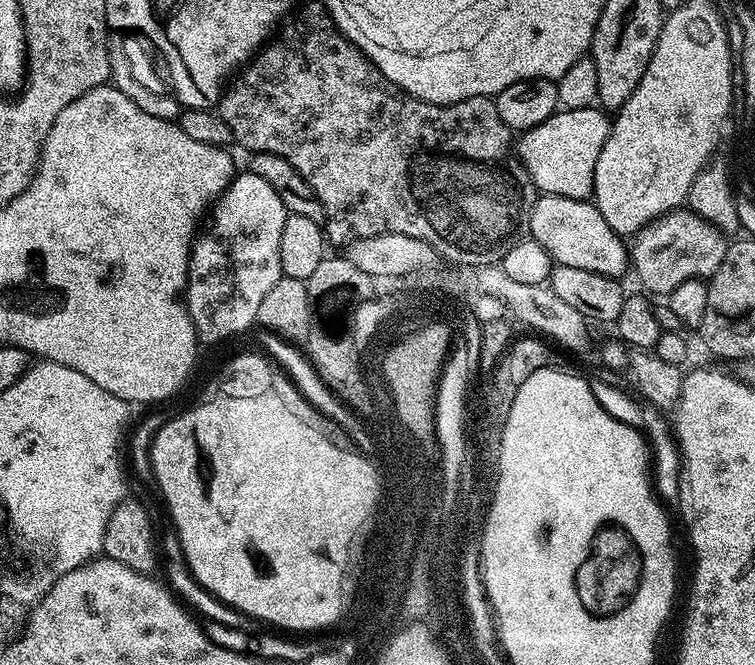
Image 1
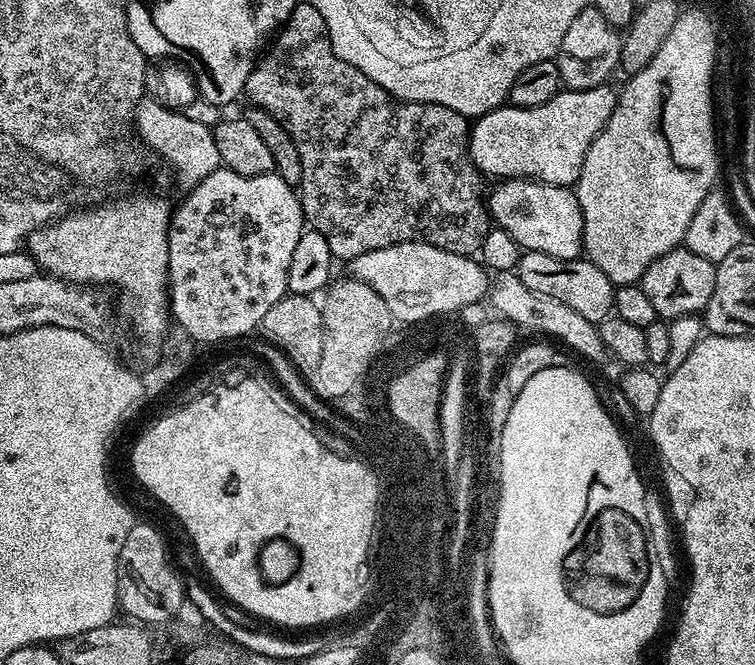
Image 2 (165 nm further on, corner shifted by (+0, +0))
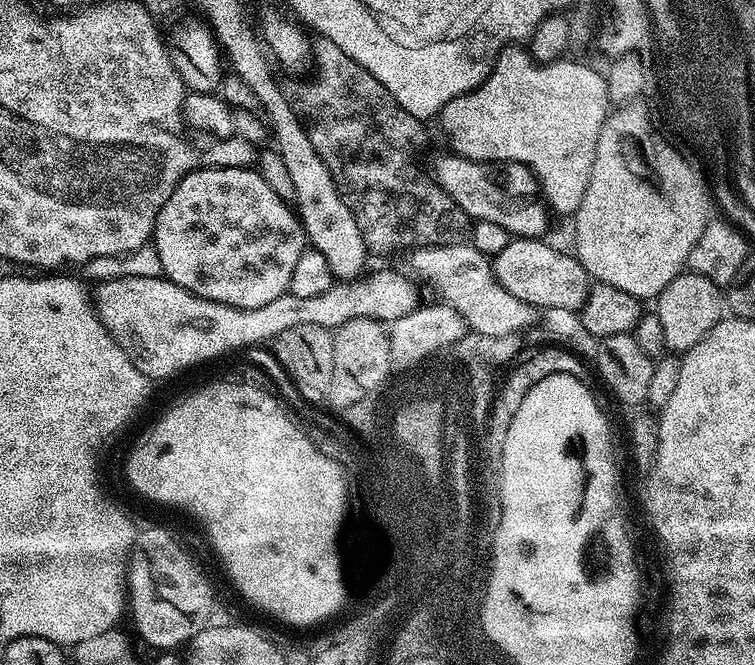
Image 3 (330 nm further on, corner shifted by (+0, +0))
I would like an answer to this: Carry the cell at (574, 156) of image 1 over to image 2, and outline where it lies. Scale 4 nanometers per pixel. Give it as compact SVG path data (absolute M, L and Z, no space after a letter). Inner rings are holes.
M599 84L590 90L562 90L557 96L550 98L550 102L542 102L542 106L495 108L484 116L475 117L468 137L468 152L481 173L489 177L531 178L541 180L543 184L575 185L582 174L582 162L586 162L586 150L590 150L594 138L598 138L610 114L614 114L617 95L615 87L612 89L608 84Z

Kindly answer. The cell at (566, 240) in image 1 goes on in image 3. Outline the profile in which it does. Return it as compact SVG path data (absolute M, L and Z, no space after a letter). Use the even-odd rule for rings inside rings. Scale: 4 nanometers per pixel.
M447 154L436 164L434 179L440 189L473 221L498 222L516 238L540 238L548 228L549 209L538 195L536 176L525 164L467 160L464 156Z

